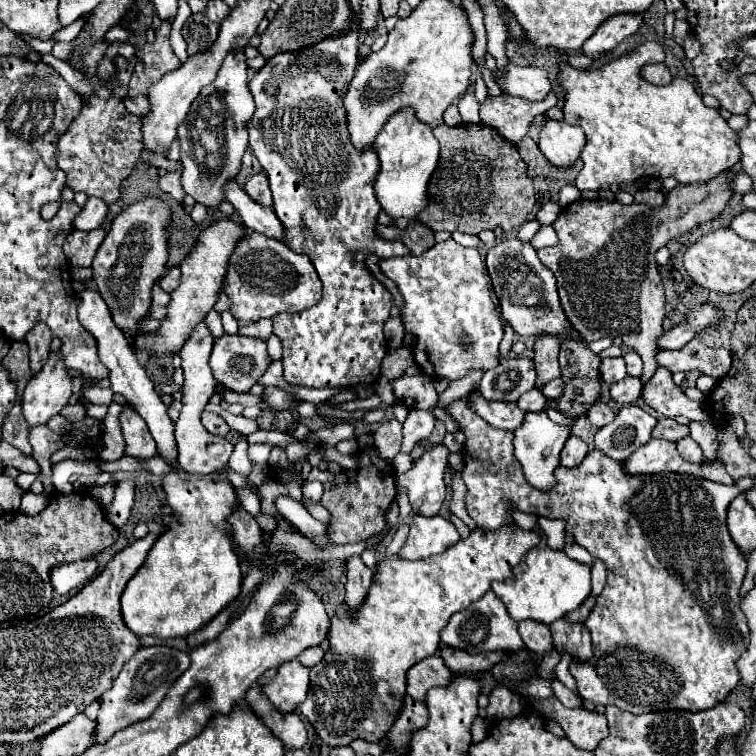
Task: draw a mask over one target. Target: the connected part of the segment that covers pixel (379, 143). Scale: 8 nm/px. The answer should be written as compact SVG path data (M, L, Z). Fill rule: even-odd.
M413 108L399 110L381 128L375 138L375 150L381 160L381 170L375 182L375 192L383 210L395 220L395 226L405 228L427 206L427 184L437 166L439 142L431 134L431 128L417 120Z

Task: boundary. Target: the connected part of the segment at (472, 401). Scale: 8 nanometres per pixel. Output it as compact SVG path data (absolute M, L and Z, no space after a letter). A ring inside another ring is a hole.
M473 390L467 394L467 404L473 412L477 412L487 424L501 428L501 430L515 430L519 424L523 424L525 412L517 404L505 404L505 402L489 402L481 396L479 390Z

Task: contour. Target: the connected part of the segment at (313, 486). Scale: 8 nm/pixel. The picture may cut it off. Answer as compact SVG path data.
M305 482L303 484L303 496L305 496L305 500L319 502L321 500L321 494L323 494L321 482Z

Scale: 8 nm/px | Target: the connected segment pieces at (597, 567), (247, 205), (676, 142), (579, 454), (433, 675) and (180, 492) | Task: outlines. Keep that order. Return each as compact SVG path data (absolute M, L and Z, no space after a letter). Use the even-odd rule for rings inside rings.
M595 560L593 568L591 568L591 574L593 574L593 588L591 588L591 594L589 596L599 596L603 586L605 586L605 578L607 578L607 572L605 572L605 566L601 560Z
M231 180L225 186L225 196L239 212L247 230L261 232L261 234L265 234L269 238L277 238L277 240L283 238L283 226L279 224L279 218L275 216L271 206L261 206L255 200L251 200L247 196L247 192L241 190L235 180Z
M649 41L637 46L631 54L625 54L597 70L577 70L567 62L559 66L559 86L565 90L565 122L581 126L587 136L587 144L581 152L585 166L573 182L579 190L599 190L601 186L609 186L613 182L631 184L643 176L653 176L659 180L675 178L679 184L705 184L717 174L739 164L741 152L737 132L729 128L719 110L703 104L701 94L689 80L675 78L667 86L653 86L641 78L641 68L645 64L664 62L665 56L659 42Z
M569 436L565 448L561 450L561 466L575 468L587 456L587 444L579 436Z
M433 654L419 664L415 664L407 672L407 694L419 702L425 702L425 694L435 686L449 686L453 682L453 674L445 666L439 654Z
M177 472L165 474L165 494L167 502L173 510L173 520L167 530L159 536L155 546L151 548L143 566L135 572L135 576L127 582L121 594L121 616L127 628L135 632L135 636L155 636L155 638L185 638L205 626L213 616L217 616L233 598L237 598L241 590L241 570L237 566L237 556L231 548L231 528L227 524L229 514L239 504L237 496L227 490L219 490L229 484L213 484L209 476L193 476L181 478Z

